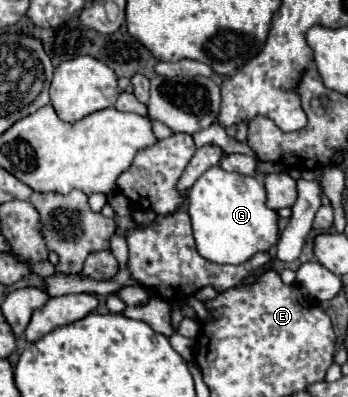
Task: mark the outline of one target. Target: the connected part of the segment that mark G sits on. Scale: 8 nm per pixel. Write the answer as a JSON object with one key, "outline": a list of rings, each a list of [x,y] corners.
{"outline":[[[209,168],[189,190],[187,212],[193,224],[197,250],[217,264],[243,264],[257,252],[271,250],[279,240],[277,212],[265,204],[265,184],[255,176]]]}

